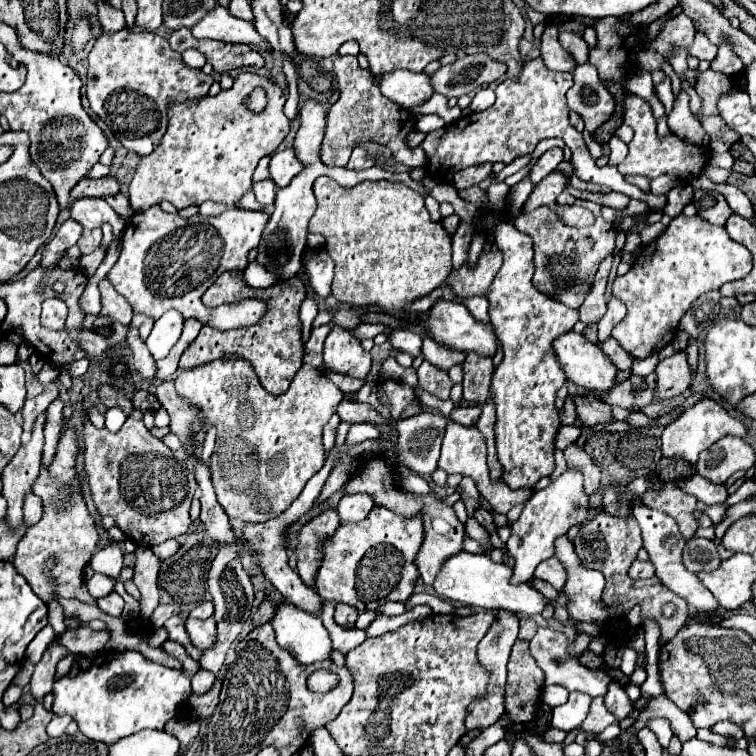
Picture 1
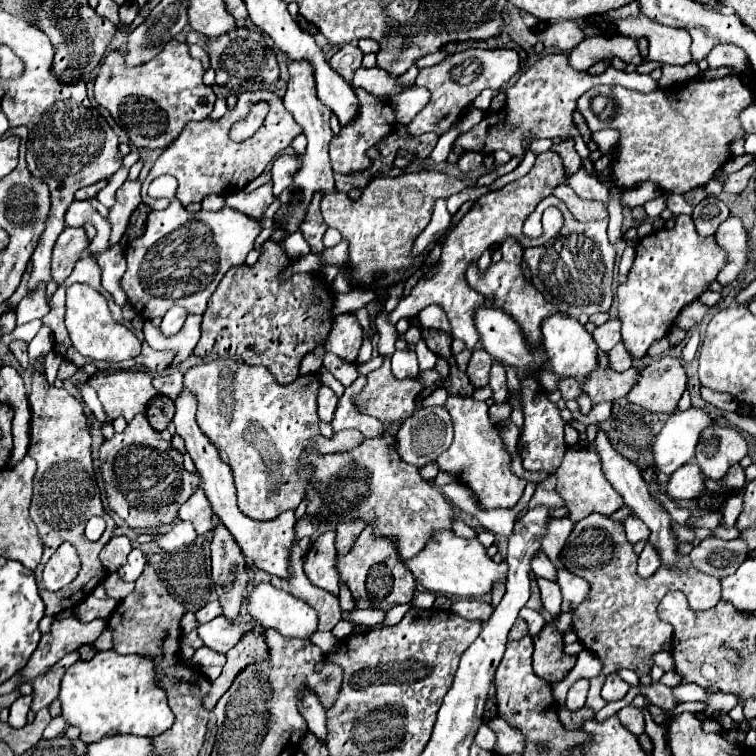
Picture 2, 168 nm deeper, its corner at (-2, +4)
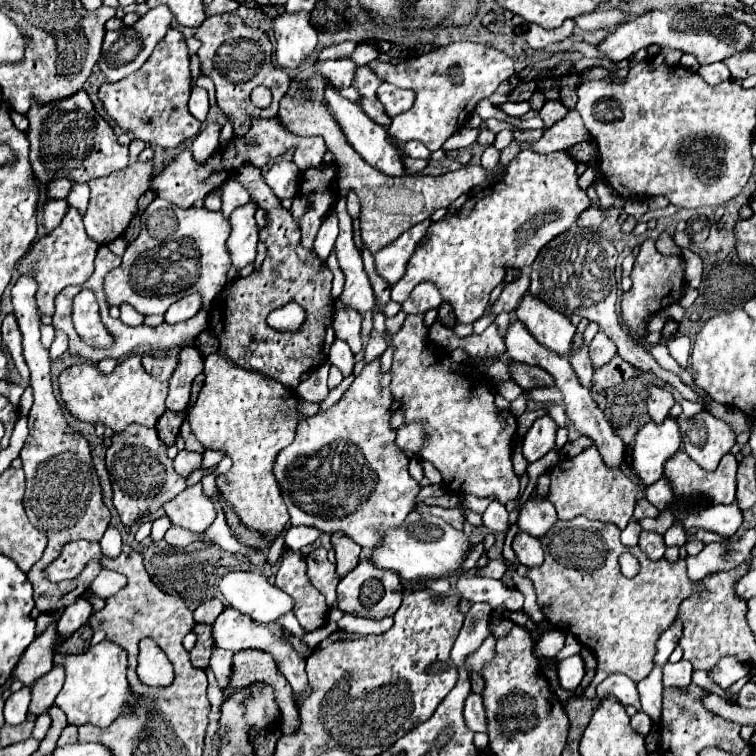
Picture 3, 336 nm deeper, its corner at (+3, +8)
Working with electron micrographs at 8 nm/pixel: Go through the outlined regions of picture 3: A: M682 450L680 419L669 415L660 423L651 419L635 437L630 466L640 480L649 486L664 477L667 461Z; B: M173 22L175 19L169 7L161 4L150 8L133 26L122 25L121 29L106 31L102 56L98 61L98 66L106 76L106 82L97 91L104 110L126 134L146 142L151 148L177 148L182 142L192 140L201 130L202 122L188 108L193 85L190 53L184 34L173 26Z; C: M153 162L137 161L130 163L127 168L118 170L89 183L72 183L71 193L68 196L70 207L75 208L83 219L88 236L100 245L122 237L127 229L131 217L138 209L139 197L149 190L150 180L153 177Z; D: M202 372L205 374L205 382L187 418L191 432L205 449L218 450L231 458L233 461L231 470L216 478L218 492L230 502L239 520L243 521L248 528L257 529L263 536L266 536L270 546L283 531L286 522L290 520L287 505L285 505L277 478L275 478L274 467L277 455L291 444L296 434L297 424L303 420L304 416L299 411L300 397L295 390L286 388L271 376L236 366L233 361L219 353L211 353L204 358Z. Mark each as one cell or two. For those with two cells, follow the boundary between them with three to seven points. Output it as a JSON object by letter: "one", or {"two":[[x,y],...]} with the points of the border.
{"A":"one","B":{"two":[[172,26],[138,69],[118,81],[106,81]]},"C":{"two":[[88,184],[89,198],[82,216]]},"D":"one"}

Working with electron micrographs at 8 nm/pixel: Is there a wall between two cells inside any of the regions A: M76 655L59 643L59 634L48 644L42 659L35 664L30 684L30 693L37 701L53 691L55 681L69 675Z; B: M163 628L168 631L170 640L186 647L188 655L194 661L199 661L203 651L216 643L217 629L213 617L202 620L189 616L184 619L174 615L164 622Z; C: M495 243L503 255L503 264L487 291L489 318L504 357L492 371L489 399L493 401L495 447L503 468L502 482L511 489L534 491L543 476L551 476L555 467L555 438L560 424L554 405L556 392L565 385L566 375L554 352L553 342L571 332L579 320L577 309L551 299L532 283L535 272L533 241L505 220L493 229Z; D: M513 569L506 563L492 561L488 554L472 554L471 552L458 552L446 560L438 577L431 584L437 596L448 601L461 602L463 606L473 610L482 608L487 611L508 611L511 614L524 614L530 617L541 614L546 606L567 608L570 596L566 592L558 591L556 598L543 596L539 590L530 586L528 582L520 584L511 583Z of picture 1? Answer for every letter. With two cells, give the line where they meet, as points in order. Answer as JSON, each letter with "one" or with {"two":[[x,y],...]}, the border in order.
{"A":{"two":[[67,651],[56,664],[56,671],[53,677],[55,680]]},"B":{"two":[[185,619],[185,631],[190,642],[202,651]]},"C":"one","D":"one"}

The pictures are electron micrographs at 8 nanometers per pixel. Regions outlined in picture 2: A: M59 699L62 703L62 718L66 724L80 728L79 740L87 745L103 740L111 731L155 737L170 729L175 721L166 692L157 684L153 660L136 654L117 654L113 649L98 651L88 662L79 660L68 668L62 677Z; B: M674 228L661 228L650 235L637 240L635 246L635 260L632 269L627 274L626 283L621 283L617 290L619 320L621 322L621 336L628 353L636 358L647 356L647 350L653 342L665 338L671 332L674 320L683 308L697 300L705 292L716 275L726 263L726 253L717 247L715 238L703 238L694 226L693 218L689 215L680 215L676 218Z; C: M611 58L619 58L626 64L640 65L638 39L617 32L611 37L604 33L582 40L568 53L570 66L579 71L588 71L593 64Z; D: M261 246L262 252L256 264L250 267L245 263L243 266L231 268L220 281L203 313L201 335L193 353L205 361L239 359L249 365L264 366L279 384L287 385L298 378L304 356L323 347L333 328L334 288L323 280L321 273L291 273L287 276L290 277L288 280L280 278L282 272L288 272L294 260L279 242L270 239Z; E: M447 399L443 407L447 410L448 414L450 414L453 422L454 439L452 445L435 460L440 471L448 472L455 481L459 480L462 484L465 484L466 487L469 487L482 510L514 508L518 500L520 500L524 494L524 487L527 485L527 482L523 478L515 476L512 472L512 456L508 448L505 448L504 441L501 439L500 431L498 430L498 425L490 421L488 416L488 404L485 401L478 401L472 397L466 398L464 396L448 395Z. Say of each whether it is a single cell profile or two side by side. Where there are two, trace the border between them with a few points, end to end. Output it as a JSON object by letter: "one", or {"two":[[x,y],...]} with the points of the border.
{"A":"one","B":"one","C":"one","D":"one","E":"one"}

